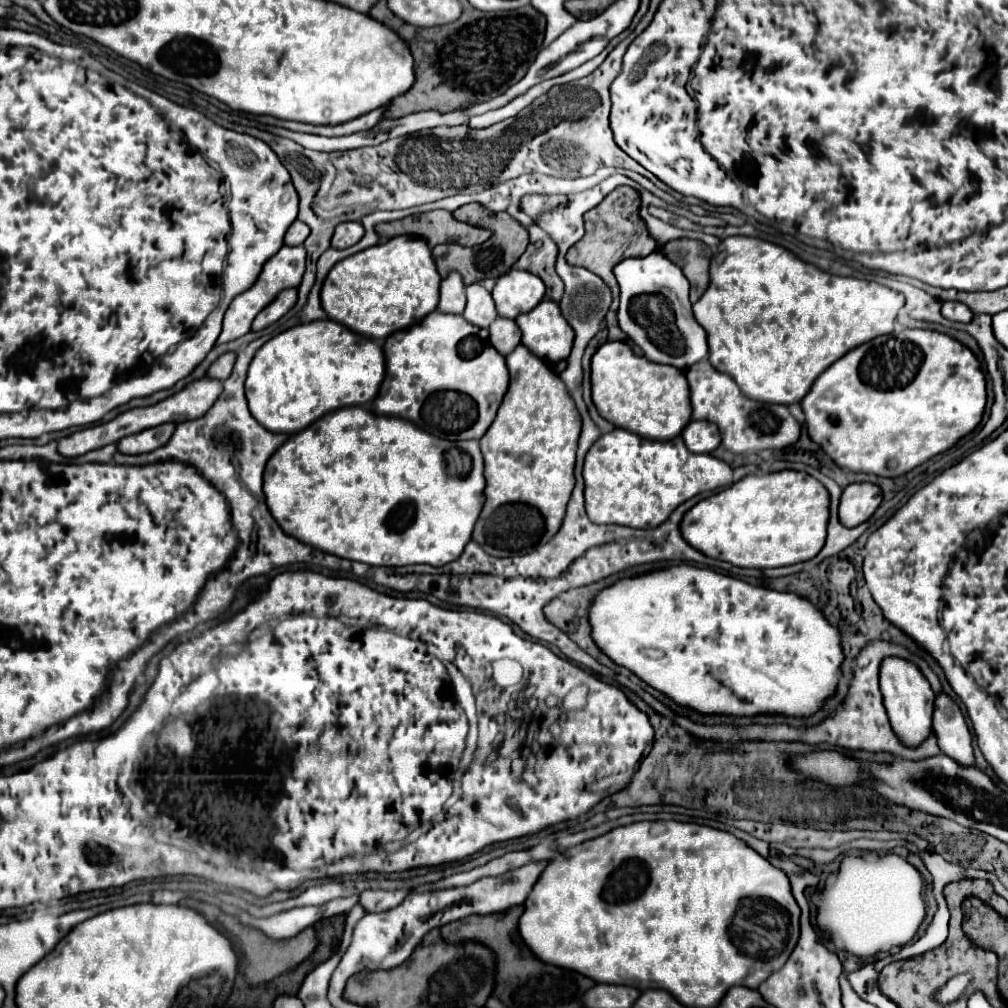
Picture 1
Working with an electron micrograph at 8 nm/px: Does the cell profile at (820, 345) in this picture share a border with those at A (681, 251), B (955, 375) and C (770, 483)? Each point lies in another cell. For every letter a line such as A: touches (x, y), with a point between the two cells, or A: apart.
A: touches (709, 280)
B: touches (840, 358)
C: apart

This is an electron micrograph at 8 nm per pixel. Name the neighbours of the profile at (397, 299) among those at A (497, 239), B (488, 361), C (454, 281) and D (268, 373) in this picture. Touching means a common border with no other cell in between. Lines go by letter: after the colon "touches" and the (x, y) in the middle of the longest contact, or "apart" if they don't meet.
A: touches (435, 264)
B: touches (410, 326)
C: touches (439, 293)
D: touches (351, 330)

